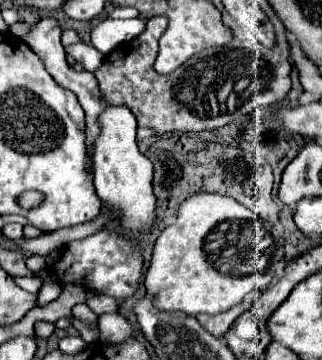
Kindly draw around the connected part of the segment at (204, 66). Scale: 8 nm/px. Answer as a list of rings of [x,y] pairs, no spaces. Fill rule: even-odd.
[[[163,16],[151,18],[135,42],[127,42],[113,50],[105,58],[103,66],[95,72],[107,102],[115,106],[127,106],[135,114],[139,128],[151,128],[157,136],[163,136],[165,132],[215,130],[245,116],[247,104],[259,92],[265,92],[265,96],[269,94],[267,104],[275,104],[291,90],[289,42],[281,22],[275,22],[275,48],[265,50],[261,58],[243,56],[243,46],[229,44],[223,48],[209,48],[207,52],[199,52],[181,68],[177,68],[175,74],[161,76],[153,70],[153,65],[165,26],[167,20]]]

